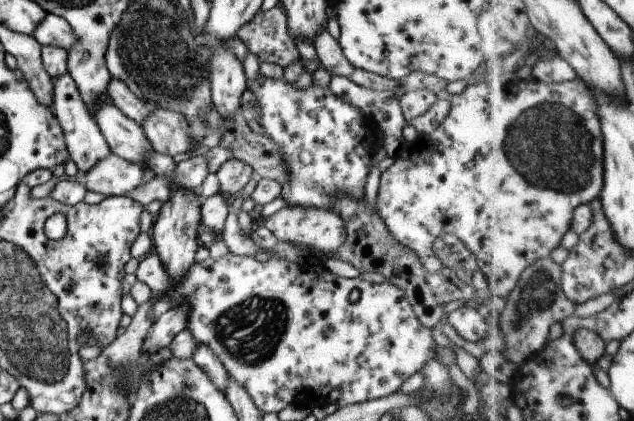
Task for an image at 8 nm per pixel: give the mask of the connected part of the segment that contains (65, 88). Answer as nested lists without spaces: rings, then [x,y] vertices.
[[[68,73],[58,77],[53,81],[53,115],[57,118],[61,129],[69,159],[71,159],[78,170],[82,173],[87,173],[97,165],[102,159],[111,155],[112,151],[106,142],[106,139],[99,131],[98,125],[95,123],[95,117],[92,111],[85,105],[81,94],[78,92],[78,87],[74,84],[72,77]]]

